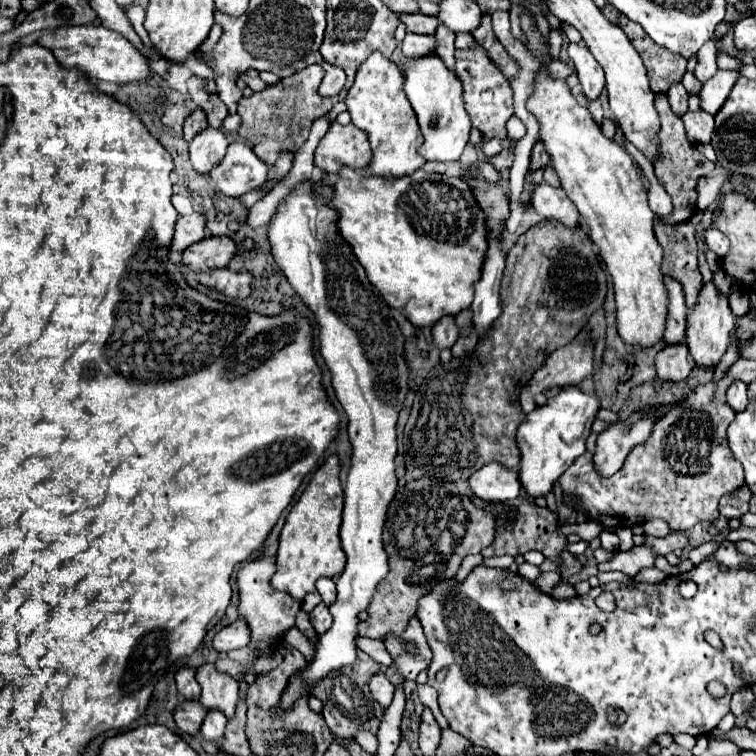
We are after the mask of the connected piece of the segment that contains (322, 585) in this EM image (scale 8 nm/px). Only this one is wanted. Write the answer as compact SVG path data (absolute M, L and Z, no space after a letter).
M321 577L319 581L317 581L317 591L319 591L319 595L323 597L323 603L325 605L329 605L329 603L333 603L333 599L335 599L335 581L333 579L327 579L327 577Z

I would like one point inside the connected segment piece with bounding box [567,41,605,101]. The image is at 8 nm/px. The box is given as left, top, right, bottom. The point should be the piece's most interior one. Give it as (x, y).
(590, 73)

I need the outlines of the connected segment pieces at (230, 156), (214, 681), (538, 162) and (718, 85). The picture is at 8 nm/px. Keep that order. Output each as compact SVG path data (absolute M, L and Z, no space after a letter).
M233 141L223 161L211 171L217 189L227 197L239 197L253 191L267 179L269 167L245 143Z
M205 663L195 673L199 685L201 685L201 703L207 709L221 709L227 719L235 713L235 703L239 701L239 683L227 675L215 669L215 663Z
M537 141L535 147L533 147L533 153L531 153L531 165L529 165L529 173L535 173L537 169L543 169L549 165L549 157L543 149L543 143Z
M739 67L733 71L717 71L709 81L705 81L699 93L699 107L715 115L721 109L721 105L727 101L737 77L739 77Z

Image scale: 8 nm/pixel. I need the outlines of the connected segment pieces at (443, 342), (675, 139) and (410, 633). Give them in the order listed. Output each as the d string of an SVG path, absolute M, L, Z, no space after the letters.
M443 317L433 329L431 329L431 337L433 337L433 343L439 347L439 349L451 349L457 341L457 325L453 319L447 319Z
M657 95L655 97L655 109L659 113L659 119L661 119L661 131L659 131L659 159L655 161L655 175L657 175L657 181L665 187L665 191L671 195L673 199L673 213L669 217L661 217L661 221L665 223L683 223L687 221L695 211L697 211L697 181L705 175L709 175L713 169L715 169L715 163L709 161L703 153L699 153L695 149L695 145L691 145L685 137L685 127L683 127L683 121L681 117L677 117L669 103L667 103L667 97L665 95Z
M413 615L413 617L409 619L409 625L405 627L405 631L403 631L401 635L387 633L385 639L425 639L425 635L423 635L423 627L421 627L417 615Z

